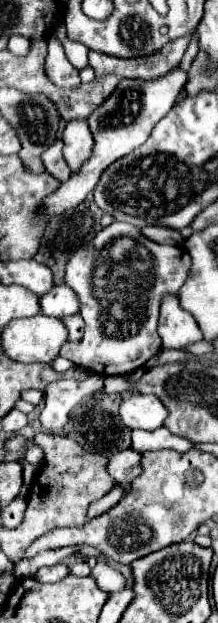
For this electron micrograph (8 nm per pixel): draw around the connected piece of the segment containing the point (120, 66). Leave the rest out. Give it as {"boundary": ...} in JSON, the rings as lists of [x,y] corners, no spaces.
{"boundary":[[[181,37],[159,49],[159,53],[153,53],[149,57],[133,57],[133,59],[109,57],[97,51],[89,51],[89,65],[95,69],[95,75],[115,73],[129,79],[157,79],[181,63],[187,43],[189,37]]]}

